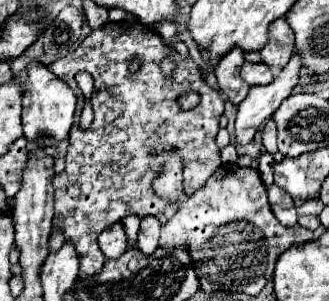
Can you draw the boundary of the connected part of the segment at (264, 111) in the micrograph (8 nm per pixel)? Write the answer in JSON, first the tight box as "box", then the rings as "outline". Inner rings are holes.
{"box":[235,53,301,145],"outline":[[[293,53],[287,67],[265,87],[251,87],[247,99],[239,105],[237,121],[235,121],[235,139],[241,145],[251,143],[263,121],[267,121],[277,107],[291,95],[291,91],[299,85],[301,77],[301,57]]]}

